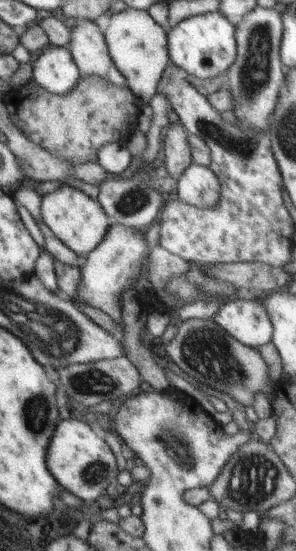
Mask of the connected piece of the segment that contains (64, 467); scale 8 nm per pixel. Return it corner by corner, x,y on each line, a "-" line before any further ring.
74,414
70,419
60,419
52,442
48,446
48,468
58,484
83,501
95,501
105,494
110,482
118,476
116,456
101,433

